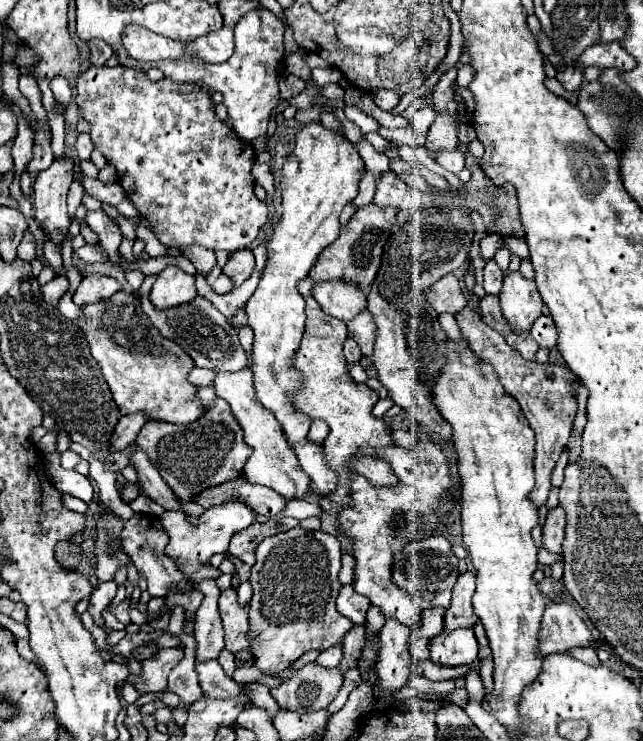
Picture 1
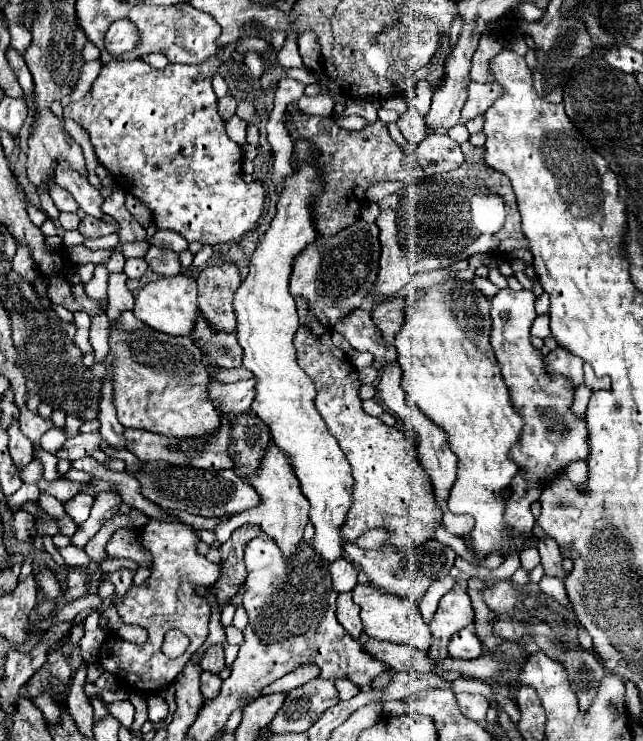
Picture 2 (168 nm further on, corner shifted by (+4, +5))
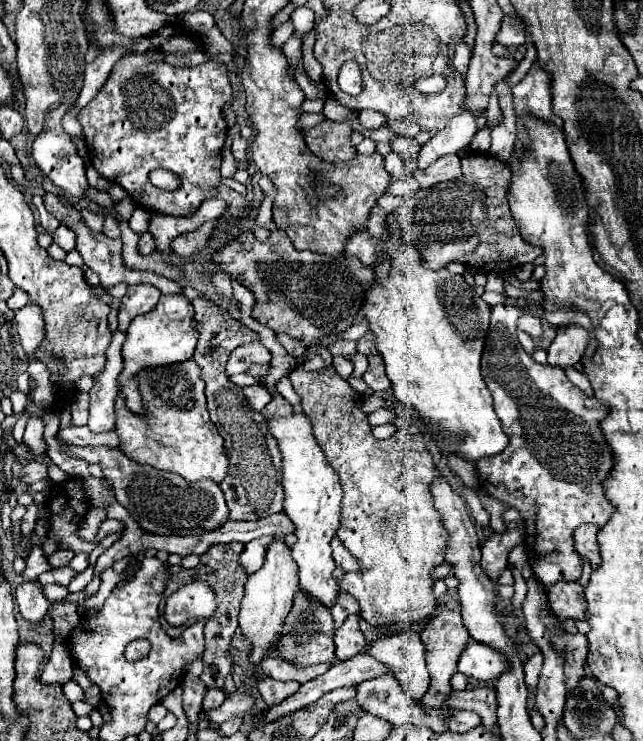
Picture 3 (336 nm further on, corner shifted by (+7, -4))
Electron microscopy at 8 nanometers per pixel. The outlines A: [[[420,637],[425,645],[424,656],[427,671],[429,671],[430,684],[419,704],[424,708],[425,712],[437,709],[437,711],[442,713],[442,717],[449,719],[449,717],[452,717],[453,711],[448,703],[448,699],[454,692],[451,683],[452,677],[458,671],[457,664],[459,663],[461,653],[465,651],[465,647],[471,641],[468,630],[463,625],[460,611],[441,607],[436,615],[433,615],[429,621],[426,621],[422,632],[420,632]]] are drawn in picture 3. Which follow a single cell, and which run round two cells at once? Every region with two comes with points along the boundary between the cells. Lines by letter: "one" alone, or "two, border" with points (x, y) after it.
A: one

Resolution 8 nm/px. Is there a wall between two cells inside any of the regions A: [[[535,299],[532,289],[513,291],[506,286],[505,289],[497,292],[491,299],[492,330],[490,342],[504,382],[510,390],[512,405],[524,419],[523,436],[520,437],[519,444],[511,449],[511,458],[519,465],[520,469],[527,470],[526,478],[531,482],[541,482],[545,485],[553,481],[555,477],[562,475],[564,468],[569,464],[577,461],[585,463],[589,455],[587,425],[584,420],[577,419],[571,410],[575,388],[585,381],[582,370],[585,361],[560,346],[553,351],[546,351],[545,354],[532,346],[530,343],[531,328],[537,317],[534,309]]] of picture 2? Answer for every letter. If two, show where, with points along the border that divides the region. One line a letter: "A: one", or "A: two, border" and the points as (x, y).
A: two, border (544, 354), (544, 369), (553, 374), (562, 375), (574, 388)

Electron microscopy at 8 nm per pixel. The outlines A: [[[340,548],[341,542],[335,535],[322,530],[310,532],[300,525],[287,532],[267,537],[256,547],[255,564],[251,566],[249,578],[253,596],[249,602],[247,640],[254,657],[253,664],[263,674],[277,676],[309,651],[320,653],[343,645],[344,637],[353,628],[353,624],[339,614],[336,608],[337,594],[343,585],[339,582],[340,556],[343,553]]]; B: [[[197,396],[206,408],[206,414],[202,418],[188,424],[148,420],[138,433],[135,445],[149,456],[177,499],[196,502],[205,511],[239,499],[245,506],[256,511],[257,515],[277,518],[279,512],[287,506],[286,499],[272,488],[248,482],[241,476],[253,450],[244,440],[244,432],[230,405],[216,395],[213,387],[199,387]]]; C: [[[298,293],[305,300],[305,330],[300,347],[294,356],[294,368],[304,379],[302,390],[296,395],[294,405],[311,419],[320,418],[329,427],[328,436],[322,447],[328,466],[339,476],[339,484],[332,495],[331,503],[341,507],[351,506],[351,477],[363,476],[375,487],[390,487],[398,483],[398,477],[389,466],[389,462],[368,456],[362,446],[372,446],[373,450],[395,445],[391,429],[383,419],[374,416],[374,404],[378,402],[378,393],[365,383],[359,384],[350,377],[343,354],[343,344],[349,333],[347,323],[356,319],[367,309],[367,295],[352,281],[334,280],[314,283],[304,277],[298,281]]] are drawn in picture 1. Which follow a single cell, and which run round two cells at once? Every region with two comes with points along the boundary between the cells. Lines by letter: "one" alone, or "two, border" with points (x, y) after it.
A: one
B: two, border (240, 475), (217, 485), (203, 488), (192, 497), (193, 500)
C: two, border (314, 283), (311, 294), (319, 306), (326, 313), (346, 323)

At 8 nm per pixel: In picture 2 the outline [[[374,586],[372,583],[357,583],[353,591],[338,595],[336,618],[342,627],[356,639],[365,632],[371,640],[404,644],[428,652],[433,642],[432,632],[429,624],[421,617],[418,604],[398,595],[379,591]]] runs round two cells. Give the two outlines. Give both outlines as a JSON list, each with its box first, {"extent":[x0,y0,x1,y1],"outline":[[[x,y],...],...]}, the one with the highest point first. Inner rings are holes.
[{"extent":[351,583,433,652],"outline":[[[357,583],[351,591],[353,600],[361,607],[363,632],[367,633],[371,640],[404,644],[428,652],[433,642],[432,632],[429,624],[421,617],[418,604],[398,595],[379,591],[374,586],[372,583]]]},{"extent":[336,592,363,639],"outline":[[[351,592],[338,595],[336,618],[342,627],[356,639],[359,639],[363,632],[363,621],[360,612],[361,607],[355,603]]]}]

